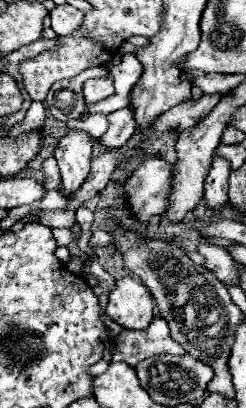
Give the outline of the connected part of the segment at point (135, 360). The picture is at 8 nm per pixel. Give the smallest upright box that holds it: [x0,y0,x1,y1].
[112,317,184,367]

